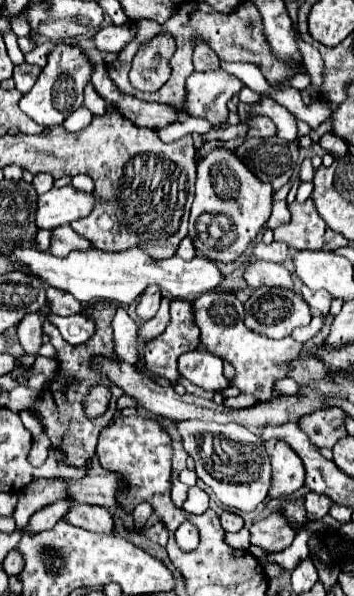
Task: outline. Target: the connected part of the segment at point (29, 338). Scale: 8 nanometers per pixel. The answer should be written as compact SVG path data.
M27 314L17 324L17 336L21 340L21 346L25 352L37 356L37 350L41 346L41 316L39 314Z

